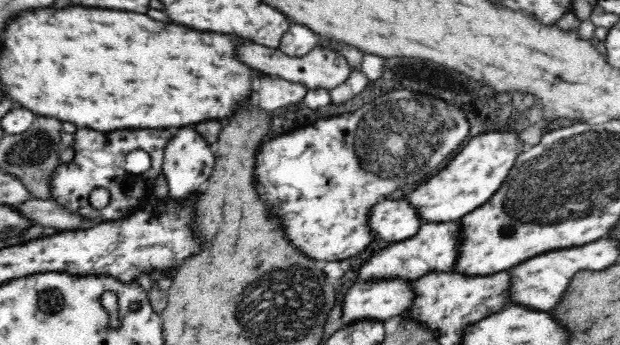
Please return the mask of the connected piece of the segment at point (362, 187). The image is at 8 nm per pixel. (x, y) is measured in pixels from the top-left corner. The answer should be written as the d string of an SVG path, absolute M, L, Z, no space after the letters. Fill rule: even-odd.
M388 90L354 111L319 118L314 125L265 142L256 155L256 188L272 211L284 217L286 233L300 251L320 261L346 259L370 245L372 207L402 185L420 183L438 173L458 145L470 139L468 133L470 123L458 105L422 91Z

